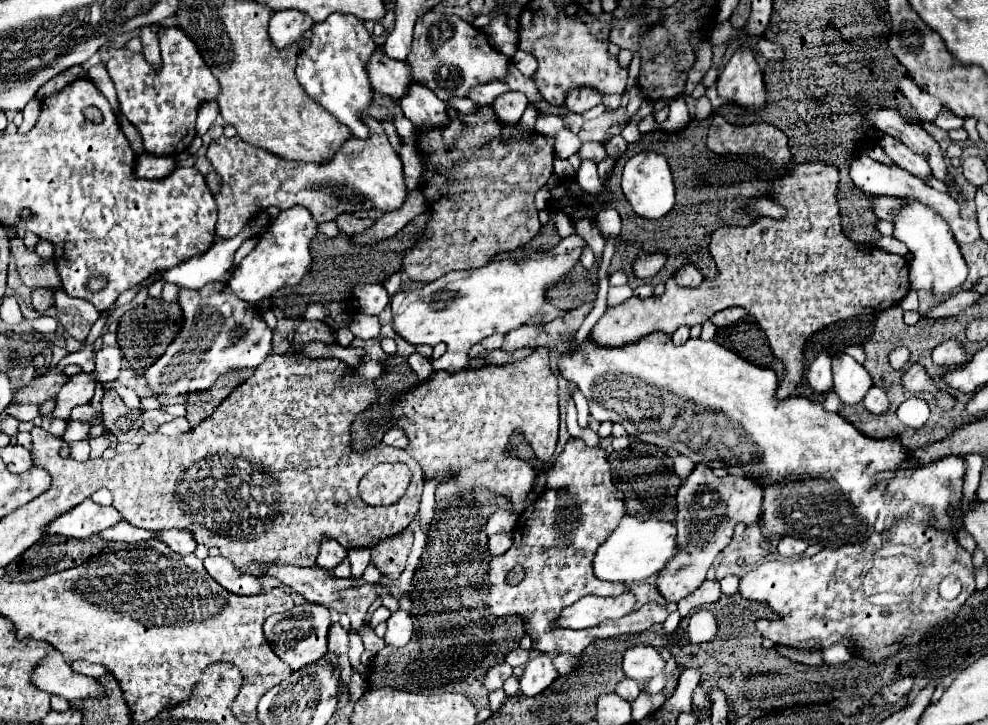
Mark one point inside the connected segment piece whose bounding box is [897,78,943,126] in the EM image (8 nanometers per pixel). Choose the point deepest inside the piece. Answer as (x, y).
(927, 107)

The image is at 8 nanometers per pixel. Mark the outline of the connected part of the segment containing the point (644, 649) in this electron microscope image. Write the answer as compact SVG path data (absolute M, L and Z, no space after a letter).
M639 644L639 646L631 646L625 656L623 656L623 672L627 678L633 678L637 682L645 682L655 678L665 662L661 658L661 654L647 644Z

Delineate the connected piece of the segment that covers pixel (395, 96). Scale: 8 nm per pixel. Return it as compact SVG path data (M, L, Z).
M379 52L371 56L369 72L375 92L389 96L391 100L401 100L413 82L411 66L405 60L393 60Z

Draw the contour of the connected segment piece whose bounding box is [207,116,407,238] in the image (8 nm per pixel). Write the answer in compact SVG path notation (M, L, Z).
M367 116L367 126L371 128L369 140L351 136L351 140L347 140L347 144L343 144L343 148L335 154L331 164L285 162L279 160L279 156L271 156L271 152L259 152L259 148L243 144L239 136L221 136L213 140L209 144L207 158L221 174L223 182L221 192L215 196L219 210L217 234L223 238L235 236L247 220L271 206L285 210L291 204L303 204L319 224L335 220L341 212L361 212L371 208L379 208L383 212L399 210L407 198L403 164L399 154L391 148L381 122Z

